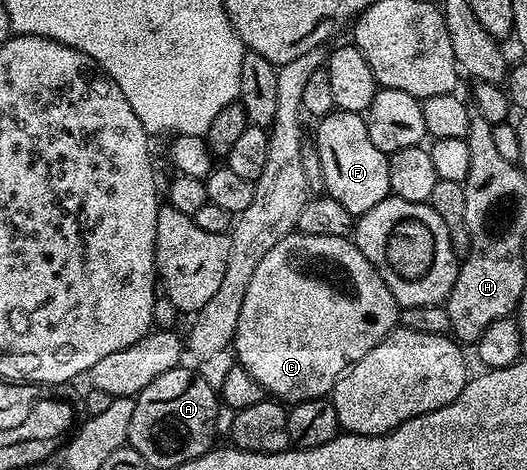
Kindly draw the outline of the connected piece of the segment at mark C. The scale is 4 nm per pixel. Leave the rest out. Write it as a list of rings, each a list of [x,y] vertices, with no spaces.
[[[294,233],[283,237],[283,241],[279,241],[279,245],[267,249],[263,261],[259,261],[259,266],[256,267],[255,274],[251,277],[251,285],[247,285],[247,297],[243,297],[243,309],[239,313],[239,325],[235,329],[231,347],[235,352],[236,362],[243,369],[247,369],[247,373],[251,373],[251,377],[255,377],[255,381],[259,381],[259,385],[263,385],[265,392],[278,401],[292,405],[308,399],[328,396],[345,368],[350,363],[363,358],[375,345],[379,345],[379,341],[383,341],[385,336],[398,326],[398,323],[399,308],[391,289],[385,284],[383,277],[379,277],[379,273],[371,265],[371,261],[367,261],[367,257],[363,257],[363,253],[357,248],[356,242],[352,238],[315,237],[314,235]]]

